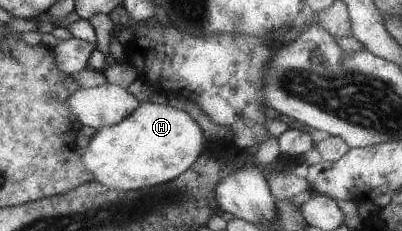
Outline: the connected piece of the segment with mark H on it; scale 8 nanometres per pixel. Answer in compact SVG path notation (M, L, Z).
M148 101L140 103L122 122L96 130L90 144L82 150L82 163L90 172L91 181L98 182L110 190L142 190L168 182L188 170L200 153L205 152L206 141L202 128L187 112Z

